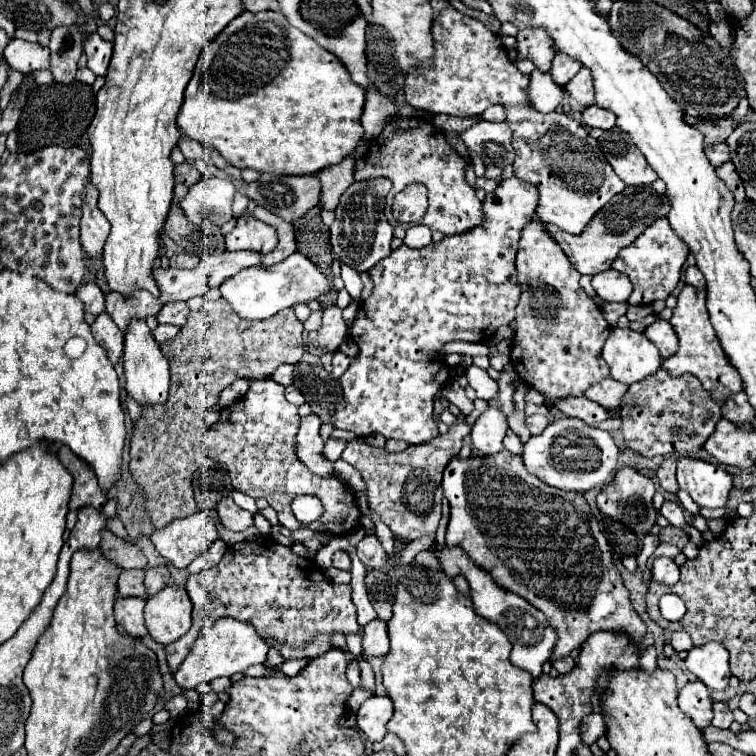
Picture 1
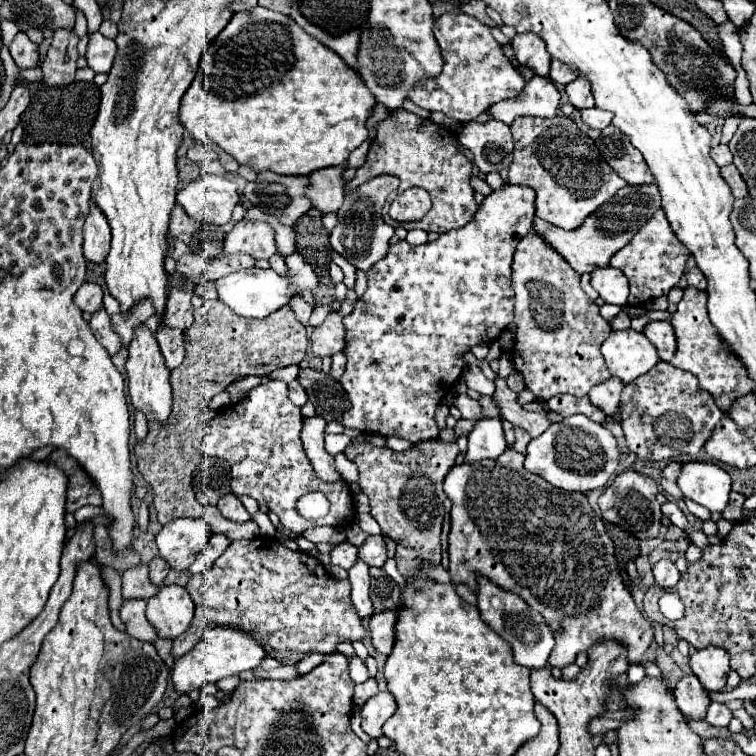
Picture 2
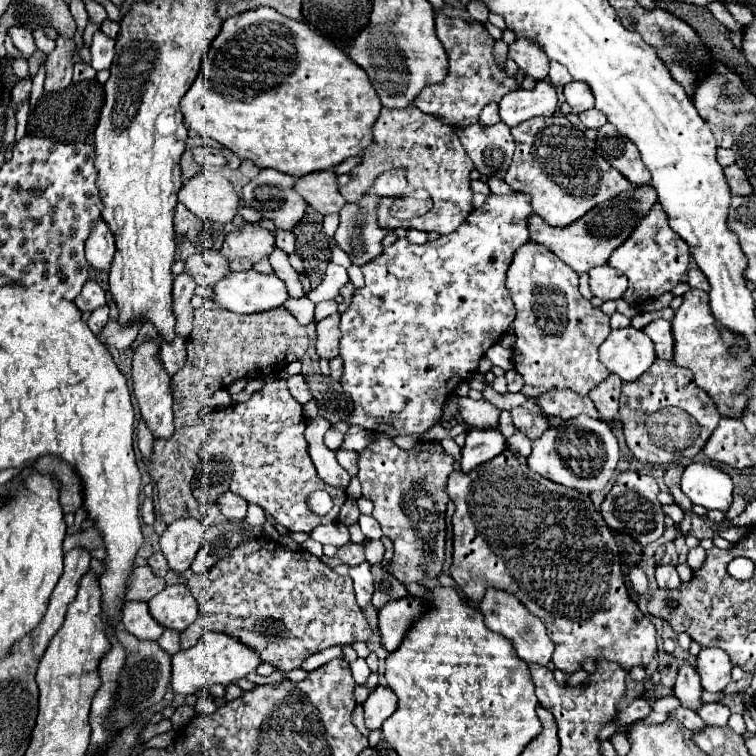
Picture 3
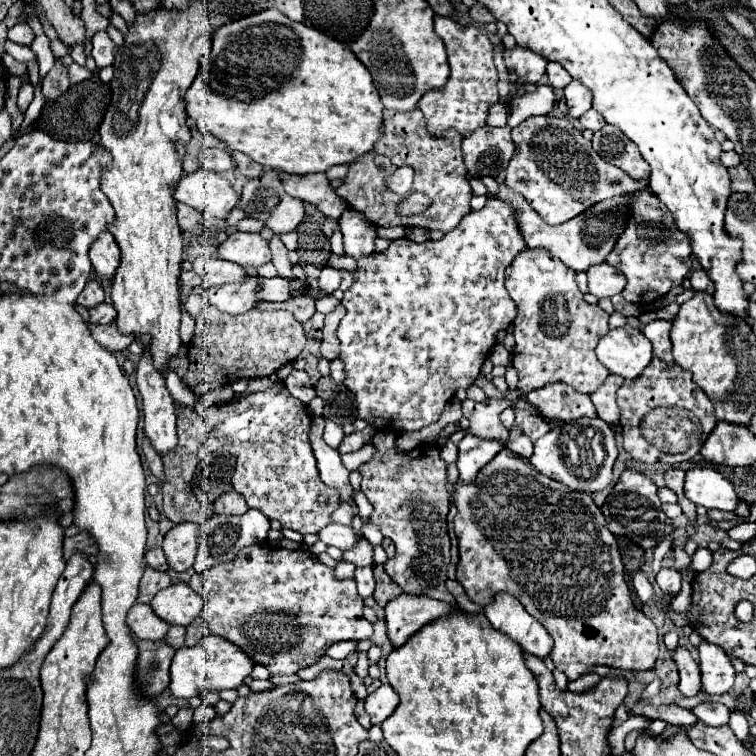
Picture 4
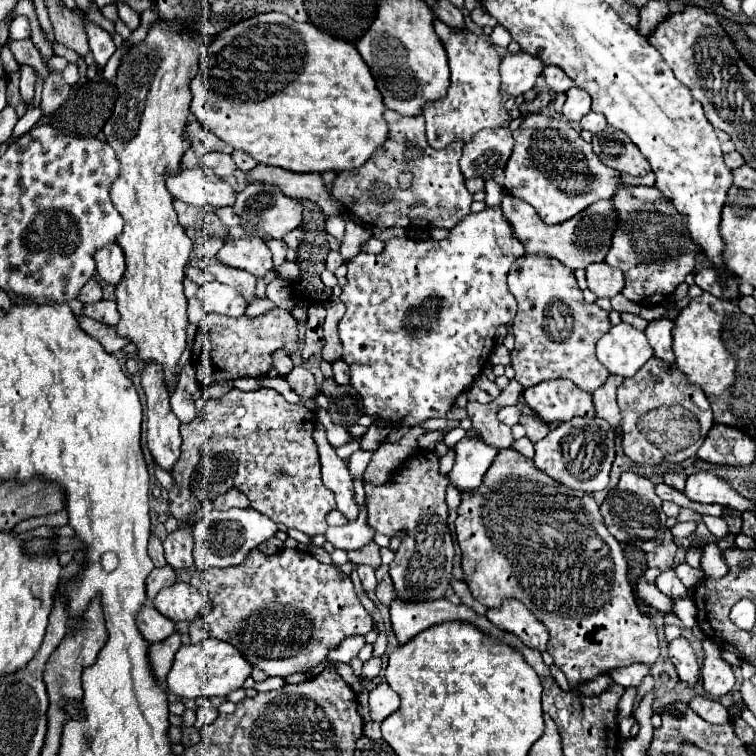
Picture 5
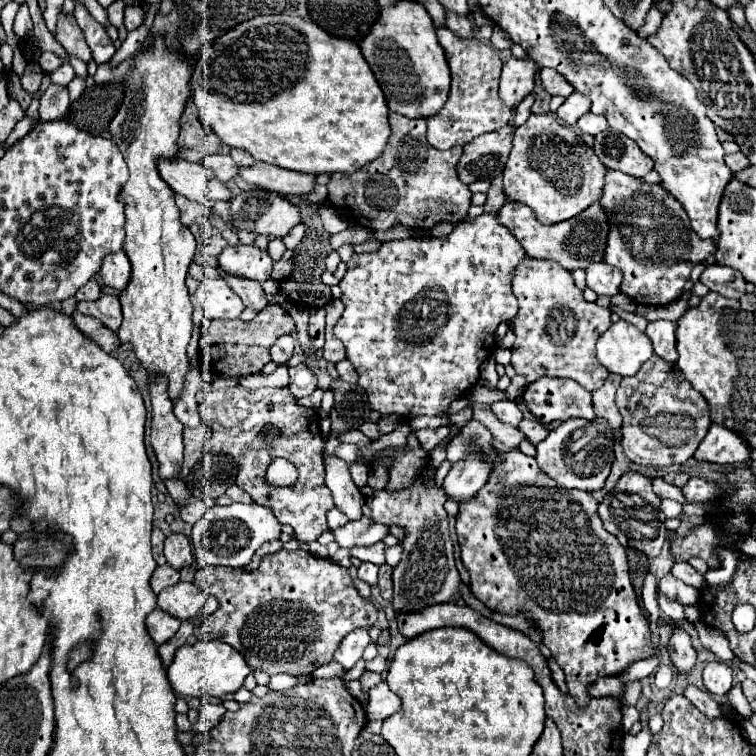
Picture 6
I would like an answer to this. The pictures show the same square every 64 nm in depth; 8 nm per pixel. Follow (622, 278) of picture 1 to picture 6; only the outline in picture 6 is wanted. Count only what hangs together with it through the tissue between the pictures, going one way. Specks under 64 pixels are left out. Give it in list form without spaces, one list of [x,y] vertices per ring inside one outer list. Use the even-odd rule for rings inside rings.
[[[596,262],[586,268],[586,284],[596,294],[614,296],[620,292],[622,272],[614,266],[608,266],[606,262]]]

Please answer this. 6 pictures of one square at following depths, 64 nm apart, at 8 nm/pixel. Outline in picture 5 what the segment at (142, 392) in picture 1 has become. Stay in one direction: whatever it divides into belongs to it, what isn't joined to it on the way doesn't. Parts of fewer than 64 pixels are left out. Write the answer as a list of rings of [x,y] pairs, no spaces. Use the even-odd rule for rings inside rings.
[[[146,364],[144,372],[142,372],[142,388],[146,392],[146,406],[148,406],[148,436],[146,436],[146,442],[148,442],[148,448],[156,460],[156,464],[166,470],[166,472],[172,472],[172,468],[176,466],[178,458],[180,458],[180,446],[182,446],[182,436],[180,436],[180,420],[172,414],[170,410],[170,392],[166,388],[166,382],[164,382],[164,372],[160,366],[156,364]]]

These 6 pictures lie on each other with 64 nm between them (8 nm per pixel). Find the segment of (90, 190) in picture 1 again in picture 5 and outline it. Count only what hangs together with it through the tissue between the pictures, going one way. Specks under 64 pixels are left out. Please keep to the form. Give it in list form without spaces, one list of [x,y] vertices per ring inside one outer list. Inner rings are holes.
[[[118,244],[106,246],[96,252],[96,272],[108,284],[118,284],[126,272],[126,258]]]

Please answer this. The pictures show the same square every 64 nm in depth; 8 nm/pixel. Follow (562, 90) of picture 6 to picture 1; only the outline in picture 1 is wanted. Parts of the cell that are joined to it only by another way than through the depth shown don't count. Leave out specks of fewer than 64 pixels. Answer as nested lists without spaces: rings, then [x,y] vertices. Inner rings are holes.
[[[558,54],[558,56],[554,56],[554,60],[552,60],[550,74],[552,74],[552,78],[554,78],[554,82],[556,82],[558,86],[566,86],[566,82],[570,82],[570,80],[578,74],[580,68],[582,68],[582,66],[580,66],[574,58],[570,58],[570,56],[566,56],[566,54]]]

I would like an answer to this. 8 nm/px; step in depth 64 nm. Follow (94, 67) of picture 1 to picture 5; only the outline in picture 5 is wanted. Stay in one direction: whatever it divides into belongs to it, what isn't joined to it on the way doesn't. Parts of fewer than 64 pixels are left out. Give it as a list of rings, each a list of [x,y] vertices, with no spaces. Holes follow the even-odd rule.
[[[82,14],[82,22],[84,22],[84,30],[88,34],[88,42],[90,42],[90,50],[92,50],[92,56],[98,64],[98,68],[104,68],[104,64],[110,60],[110,56],[116,52],[116,46],[112,42],[112,36],[102,30],[98,24],[90,22],[84,14]]]

